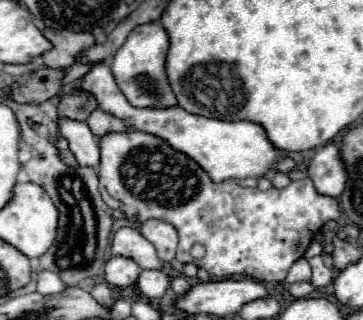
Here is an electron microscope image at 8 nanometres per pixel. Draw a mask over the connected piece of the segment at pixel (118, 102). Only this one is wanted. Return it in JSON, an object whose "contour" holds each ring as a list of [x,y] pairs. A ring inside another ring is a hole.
{"contour":[[[96,64],[82,82],[82,88],[92,92],[98,100],[98,106],[104,112],[110,112],[118,118],[124,118],[128,126],[134,126],[136,130],[156,134],[164,138],[174,150],[180,150],[188,154],[192,160],[196,160],[214,182],[222,182],[228,178],[262,178],[270,168],[274,168],[276,162],[284,156],[282,150],[278,150],[270,138],[266,138],[266,132],[256,122],[226,122],[206,116],[196,116],[180,106],[174,108],[134,108],[120,88],[114,82],[114,76],[106,64]]]}

